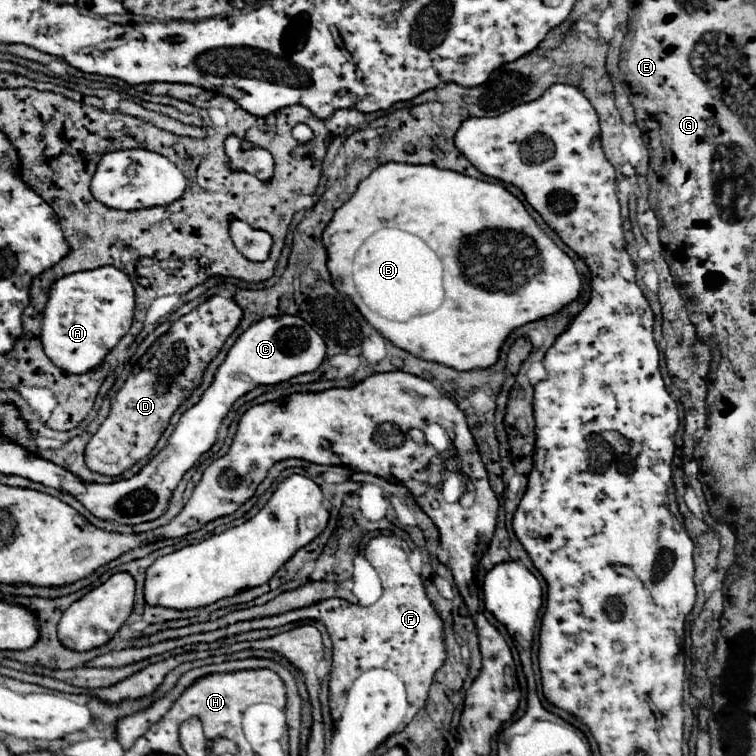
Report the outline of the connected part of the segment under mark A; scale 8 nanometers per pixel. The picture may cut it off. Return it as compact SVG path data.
M115 266L75 272L57 280L49 292L43 314L41 342L47 357L71 374L85 374L97 368L119 338L129 332L135 312L135 291L132 282Z

